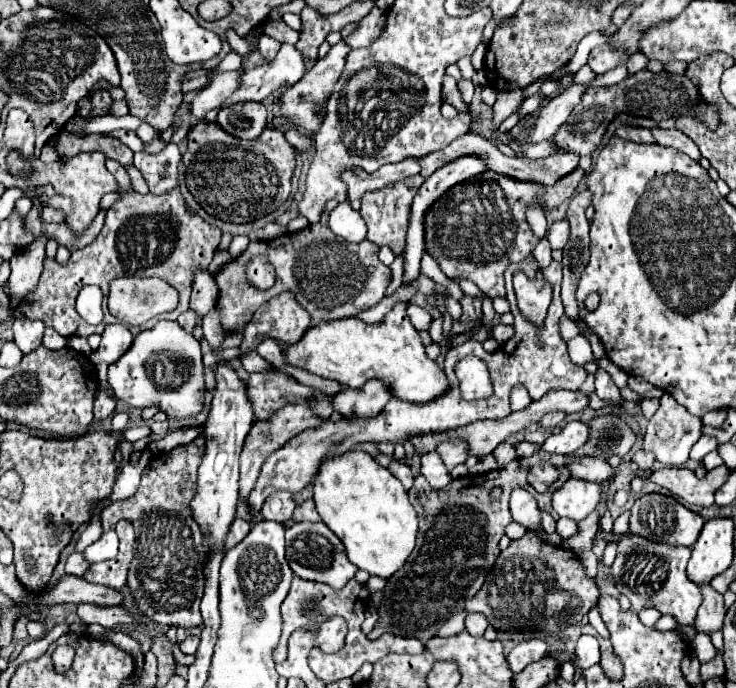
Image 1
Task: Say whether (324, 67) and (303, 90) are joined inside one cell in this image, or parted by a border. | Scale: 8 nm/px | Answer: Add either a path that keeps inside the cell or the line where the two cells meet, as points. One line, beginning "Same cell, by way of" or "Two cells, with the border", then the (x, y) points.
Same cell, by way of (315, 80)

